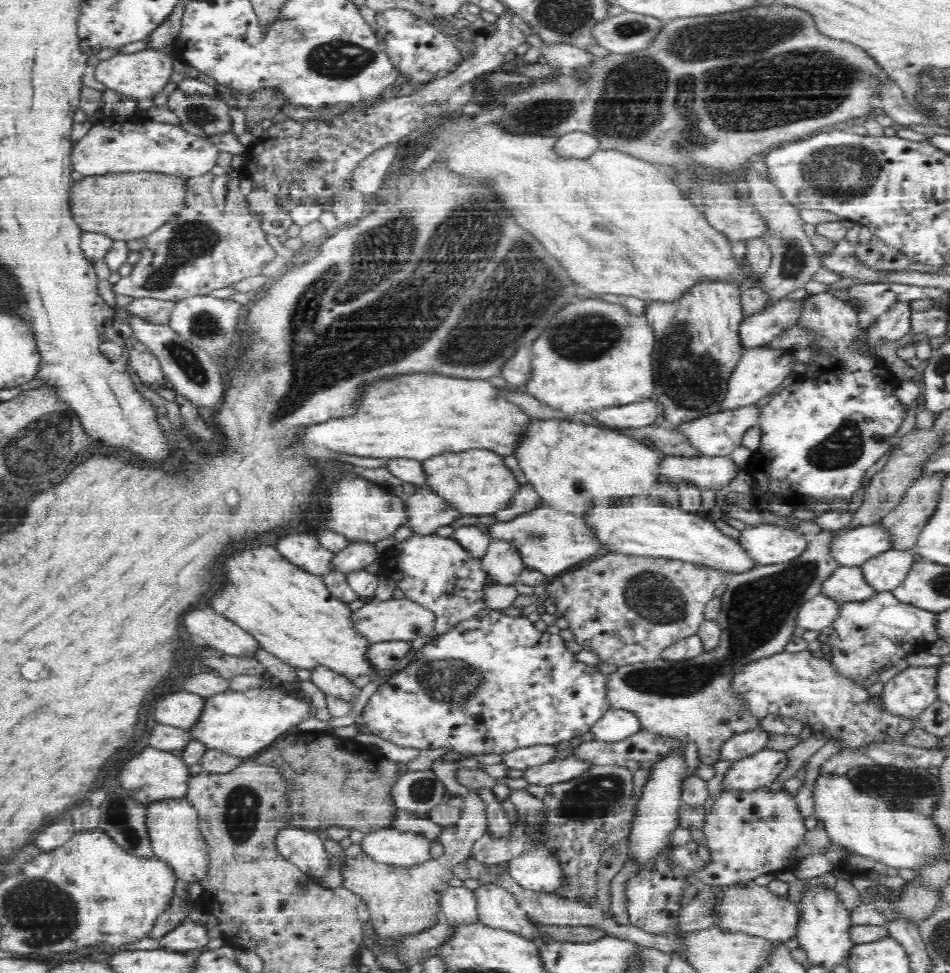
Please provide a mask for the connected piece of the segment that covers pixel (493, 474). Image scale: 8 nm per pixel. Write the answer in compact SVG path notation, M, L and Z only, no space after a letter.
M488 447L469 448L457 453L442 453L441 455L424 459L424 467L428 471L427 485L439 495L452 502L462 514L494 515L510 506L512 498L522 488L512 468L506 464L506 455Z

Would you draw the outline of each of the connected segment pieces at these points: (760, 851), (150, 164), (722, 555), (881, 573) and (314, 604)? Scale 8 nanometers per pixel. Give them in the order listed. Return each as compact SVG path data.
M769 785L754 790L726 787L713 801L701 831L706 835L712 862L709 866L700 864L700 870L694 873L698 884L728 885L762 874L793 872L799 861L813 855L800 851L808 842L812 846L813 835L806 828L806 816L800 813L796 795L783 786L776 790Z
M143 117L140 120L130 120L122 124L114 124L110 128L106 126L93 126L75 143L71 154L71 167L74 172L80 172L84 177L95 177L108 173L127 173L134 171L156 171L166 174L184 175L184 177L197 177L209 172L217 163L218 149L207 137L200 137L189 132L184 132L182 127L174 124L160 124L160 122L148 122Z
M637 497L628 502L628 506L596 510L596 514L592 510L586 519L596 529L600 541L606 543L605 553L620 551L671 558L714 568L729 576L750 572L760 565L739 539L721 532L713 521L701 518L697 512L682 510L679 506L669 507L652 498Z
M892 549L864 562L862 569L866 582L878 589L878 592L893 591L899 587L915 566L914 549Z
M266 546L264 550L260 548L246 550L244 554L236 556L228 564L228 570L230 570L230 576L228 576L230 588L226 588L212 602L213 609L250 631L260 641L262 648L297 669L316 672L320 668L325 668L341 674L362 688L376 679L380 670L368 657L372 641L368 635L356 629L355 611L352 610L350 603L332 595L332 591L321 576L290 562L275 549L275 546L274 548Z

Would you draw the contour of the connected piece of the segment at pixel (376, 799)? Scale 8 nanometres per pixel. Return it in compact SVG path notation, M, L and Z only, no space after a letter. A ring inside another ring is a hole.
M293 731L284 738L275 740L270 747L254 756L254 759L261 764L276 765L284 769L286 777L292 781L290 799L292 799L294 816L290 827L310 831L324 831L324 828L332 823L346 826L349 830L360 830L363 834L392 826L396 818L396 810L400 808L396 805L391 790L398 777L408 771L407 763L389 760L379 750L360 744L354 738L316 732Z

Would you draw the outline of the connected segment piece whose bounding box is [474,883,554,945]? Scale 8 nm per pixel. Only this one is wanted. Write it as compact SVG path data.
M493 883L481 885L476 890L478 893L478 913L480 913L479 922L488 927L504 929L516 934L524 935L524 938L531 939L540 945L554 942L554 937L544 933L542 927L538 927L535 922L518 906L516 899L503 888Z

